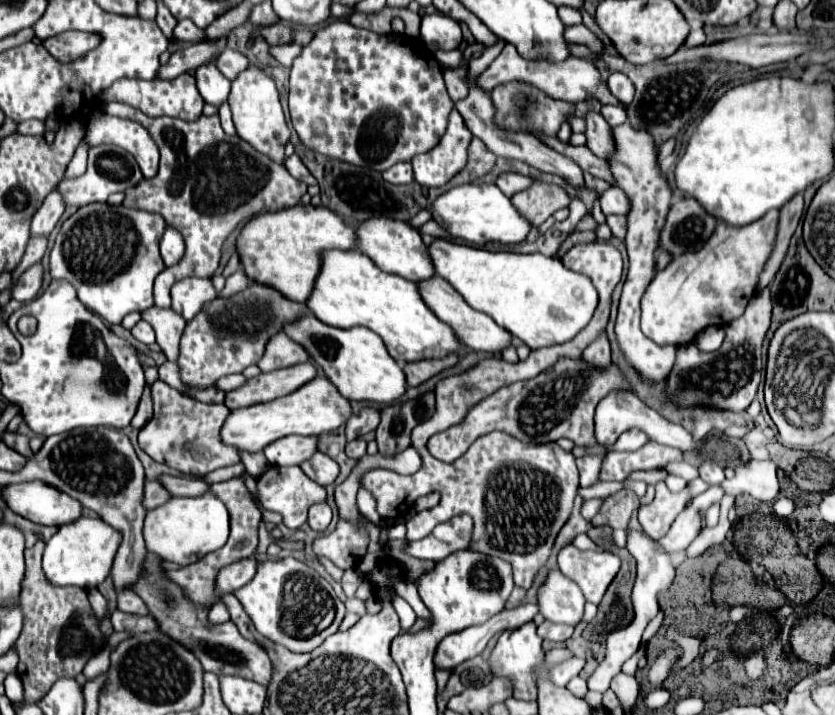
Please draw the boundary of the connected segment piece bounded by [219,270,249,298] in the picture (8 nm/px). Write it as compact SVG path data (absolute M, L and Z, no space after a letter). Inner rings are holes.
M237 270L233 276L227 278L227 284L225 284L225 288L219 292L219 296L231 298L233 294L245 290L245 286L249 286L249 282L247 282L247 278L245 278L245 272L243 272L243 270Z

